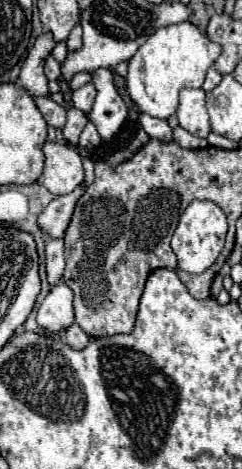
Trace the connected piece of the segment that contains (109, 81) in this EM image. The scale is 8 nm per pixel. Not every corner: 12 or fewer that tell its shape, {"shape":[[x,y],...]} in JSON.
{"shape":[[110,69],[92,73],[96,101],[90,121],[104,141],[122,127],[128,105]]}

